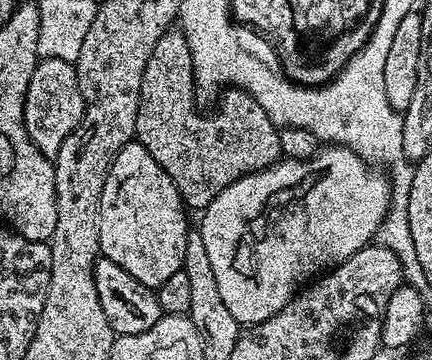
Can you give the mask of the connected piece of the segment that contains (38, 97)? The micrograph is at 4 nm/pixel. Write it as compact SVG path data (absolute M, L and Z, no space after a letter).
M39 58L28 81L28 93L24 105L24 121L30 140L40 149L40 153L53 161L60 153L60 145L77 129L86 102L80 89L77 66L59 59Z

